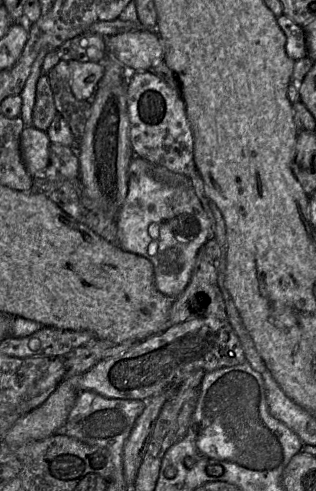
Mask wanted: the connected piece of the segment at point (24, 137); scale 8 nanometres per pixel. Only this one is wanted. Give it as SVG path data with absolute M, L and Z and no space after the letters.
M25 127L20 138L21 156L31 177L41 175L49 165L51 141L47 132Z

